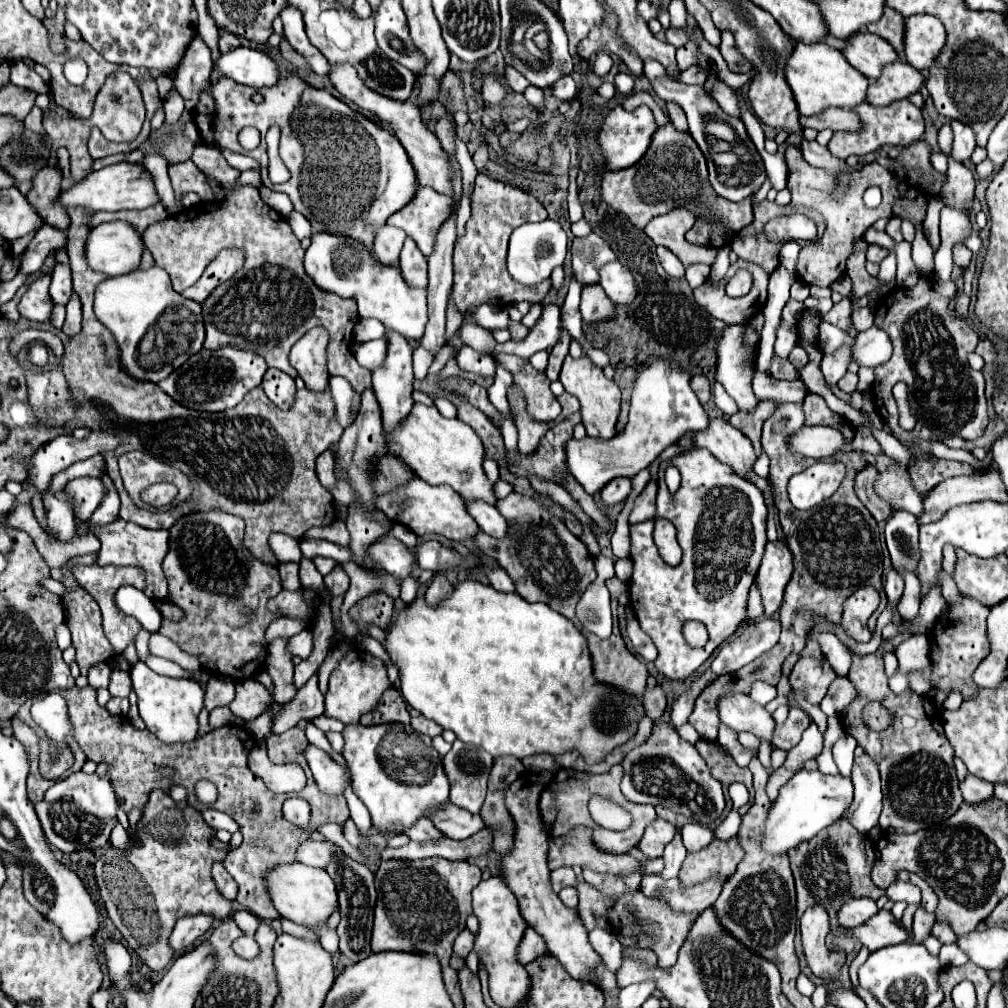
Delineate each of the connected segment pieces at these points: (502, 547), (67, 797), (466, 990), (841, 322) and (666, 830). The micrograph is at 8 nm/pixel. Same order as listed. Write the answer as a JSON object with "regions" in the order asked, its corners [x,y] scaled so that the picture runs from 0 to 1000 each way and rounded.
{"regions":[[[[507,488],[503,494],[493,498],[493,506],[503,516],[503,532],[491,536],[489,532],[475,528],[469,538],[471,544],[495,558],[495,562],[511,577],[513,589],[523,597],[541,597],[566,617],[570,617],[570,599],[580,583],[592,573],[588,563],[588,552],[580,540],[568,532],[563,522],[539,500],[525,492]]],[[[74,766],[63,774],[57,774],[45,786],[43,794],[35,796],[35,806],[47,833],[61,845],[68,847],[74,843],[102,841],[108,835],[108,827],[116,813],[116,800],[118,794],[106,770]]],[[[459,958],[457,962],[453,962],[455,966],[455,976],[457,976],[457,984],[459,984],[459,990],[463,990],[461,994],[465,994],[465,990],[477,990],[477,976],[475,976],[475,970],[473,966],[469,966],[463,958]]],[[[836,296],[832,302],[828,302],[816,313],[816,317],[822,319],[822,321],[826,321],[826,323],[832,323],[834,327],[842,327],[842,323],[844,323],[844,298]]],[[[652,812],[646,819],[642,819],[638,829],[640,831],[632,837],[632,841],[644,851],[652,851],[652,849],[658,849],[658,841],[668,833],[670,819],[658,812]]]]}

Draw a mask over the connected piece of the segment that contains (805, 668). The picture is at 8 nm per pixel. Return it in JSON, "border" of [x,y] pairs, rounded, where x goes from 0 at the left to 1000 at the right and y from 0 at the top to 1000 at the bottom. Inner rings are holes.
{"border":[[[794,652],[785,665],[783,677],[789,685],[799,685],[805,698],[813,698],[820,688],[822,677],[828,673],[826,663],[820,659],[820,667],[816,665],[816,657],[807,652]]]}

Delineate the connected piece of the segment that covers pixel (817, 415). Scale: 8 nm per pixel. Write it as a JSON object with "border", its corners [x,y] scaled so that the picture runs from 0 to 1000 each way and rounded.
{"border":[[[799,395],[799,421],[801,423],[824,423],[824,425],[830,425],[834,429],[838,429],[838,433],[842,437],[846,437],[846,431],[848,431],[848,425],[840,423],[838,421],[838,415],[828,411],[826,407],[822,409],[820,401],[816,395]]]}

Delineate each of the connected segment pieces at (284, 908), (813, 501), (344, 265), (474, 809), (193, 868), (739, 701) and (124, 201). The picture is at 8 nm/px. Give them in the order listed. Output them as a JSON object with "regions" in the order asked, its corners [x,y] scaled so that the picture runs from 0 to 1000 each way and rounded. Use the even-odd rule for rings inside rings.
{"regions":[[[[297,855],[267,861],[267,865],[263,865],[263,881],[275,905],[293,917],[313,919],[313,917],[324,915],[324,911],[334,899],[334,883],[332,883],[330,871],[318,861],[303,859]]],[[[809,458],[801,466],[783,476],[783,496],[791,506],[803,506],[816,496],[822,496],[840,470],[836,458]]],[[[322,230],[311,232],[309,244],[303,250],[303,270],[318,288],[332,290],[340,296],[352,296],[358,315],[378,317],[384,325],[394,327],[406,339],[418,337],[426,315],[424,290],[404,284],[396,266],[370,258],[356,240]]],[[[451,734],[445,748],[439,752],[439,762],[447,780],[445,796],[467,808],[475,808],[483,788],[487,760],[489,750],[485,746],[471,738]]],[[[152,784],[144,800],[142,813],[136,817],[136,833],[128,819],[130,843],[120,845],[108,841],[94,855],[94,871],[106,907],[122,927],[126,937],[136,944],[142,956],[150,962],[162,962],[172,952],[168,927],[174,915],[186,907],[209,907],[221,913],[229,905],[209,869],[211,855],[223,851],[223,843],[213,843],[207,837],[209,821],[191,800],[174,798],[162,784]]],[[[723,687],[715,690],[715,696],[711,696],[713,712],[717,718],[727,722],[729,726],[747,726],[751,732],[765,734],[769,714],[761,704],[753,698],[749,698],[741,688]]],[[[118,161],[112,165],[104,165],[96,171],[86,173],[80,181],[72,183],[70,187],[63,188],[59,192],[59,202],[66,208],[66,206],[84,206],[88,210],[116,210],[116,208],[142,208],[148,206],[152,202],[158,200],[158,194],[154,190],[152,185],[152,177],[146,173],[144,169],[138,167],[138,163],[126,163],[126,161]]]]}

